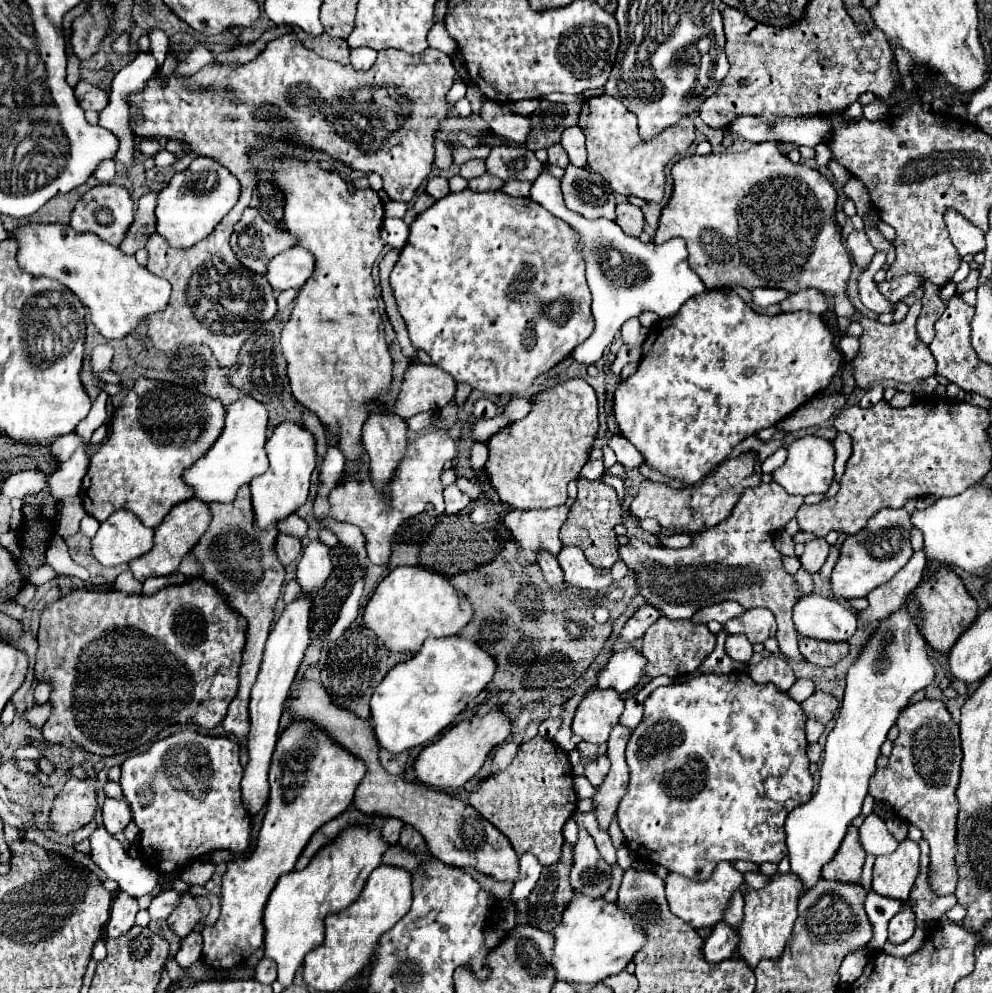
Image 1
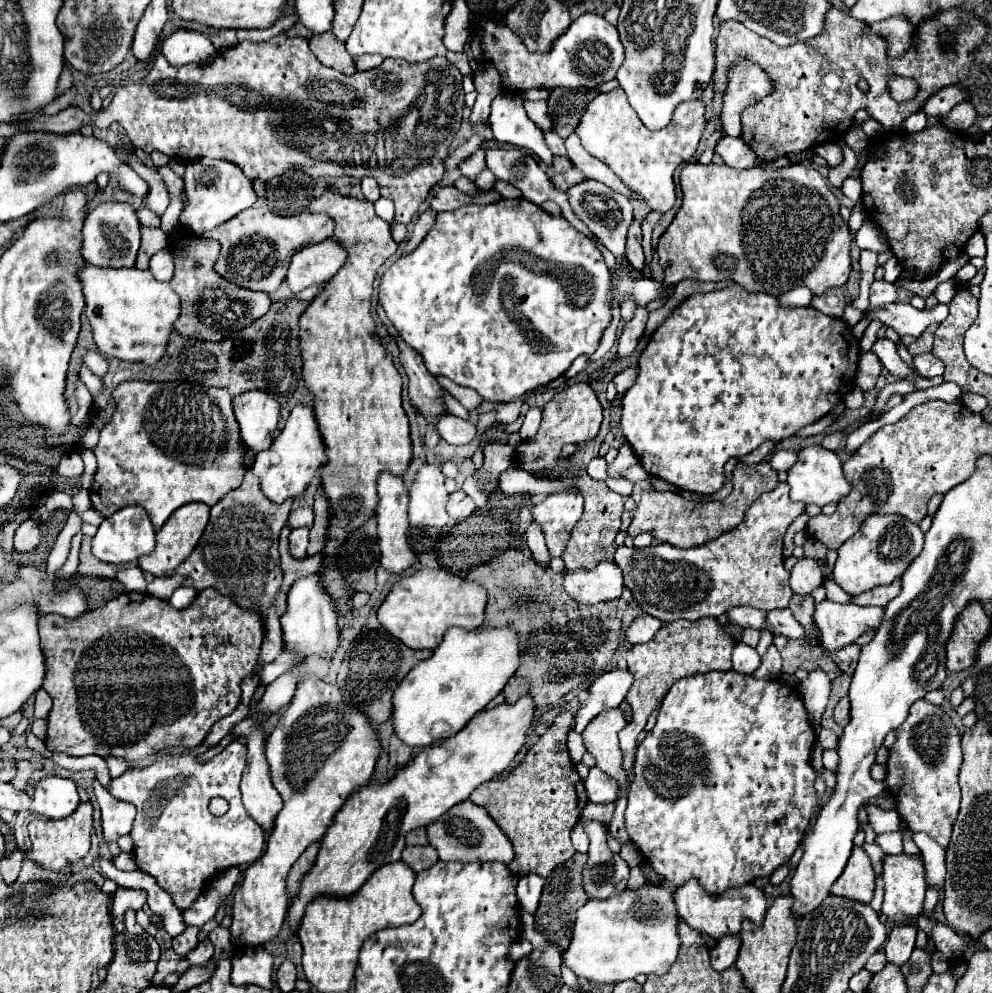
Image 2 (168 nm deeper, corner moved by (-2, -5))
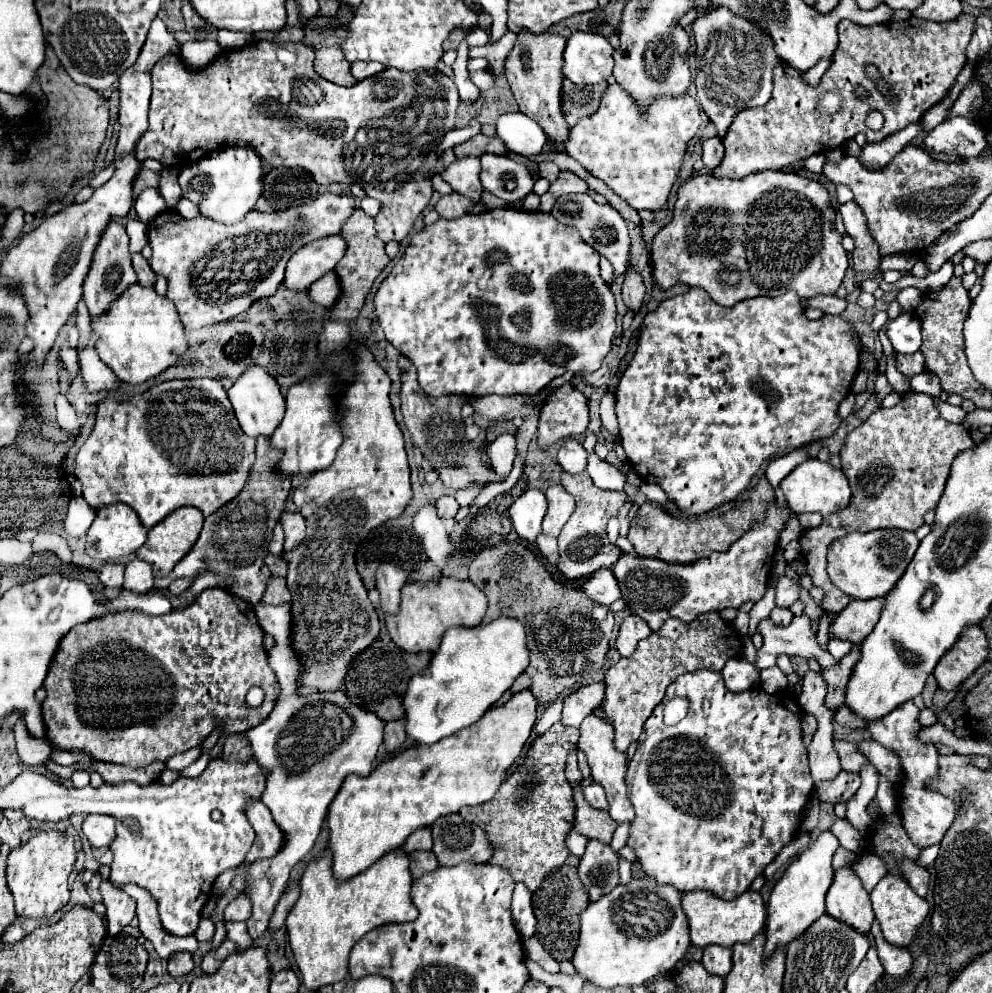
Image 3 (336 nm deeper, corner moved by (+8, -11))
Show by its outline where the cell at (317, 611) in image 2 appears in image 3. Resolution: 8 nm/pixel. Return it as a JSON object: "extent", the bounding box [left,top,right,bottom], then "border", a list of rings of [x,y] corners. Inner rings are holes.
{"extent":[244,604,384,940],"border":[[[258,604],[254,610],[262,630],[272,634],[276,640],[274,648],[268,652],[268,660],[276,674],[278,698],[270,716],[250,728],[244,736],[252,744],[256,762],[266,770],[266,788],[260,800],[270,808],[274,822],[284,834],[284,844],[276,856],[256,860],[248,866],[244,894],[252,902],[252,914],[246,920],[246,926],[252,940],[258,940],[268,930],[270,916],[288,884],[290,870],[312,850],[328,814],[328,806],[338,794],[344,778],[348,774],[368,776],[372,772],[372,762],[382,744],[384,724],[378,716],[372,716],[372,712],[364,712],[362,708],[348,704],[344,692],[342,702],[330,702],[330,694],[322,692],[302,696],[298,676],[304,666],[294,650],[292,606]]]}

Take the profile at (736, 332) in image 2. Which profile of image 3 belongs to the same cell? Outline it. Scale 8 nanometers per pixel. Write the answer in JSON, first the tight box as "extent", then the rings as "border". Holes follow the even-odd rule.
{"extent":[616,288,858,516],"border":[[[690,288],[690,292],[672,296],[664,300],[656,312],[644,318],[644,326],[640,330],[640,340],[634,358],[630,360],[618,388],[616,388],[616,416],[620,428],[620,442],[626,452],[628,462],[632,464],[634,472],[642,478],[642,482],[658,484],[666,492],[670,500],[674,500],[680,510],[688,512],[690,516],[704,514],[712,508],[718,508],[724,502],[730,502],[740,496],[740,492],[750,484],[752,476],[760,470],[760,466],[792,448],[802,448],[812,440],[820,440],[836,432],[840,426],[838,418],[838,404],[850,392],[850,384],[858,370],[858,346],[852,342],[852,324],[842,320],[840,316],[822,316],[820,320],[808,320],[800,306],[800,298],[796,292],[786,292],[776,298],[748,298],[730,308],[720,306],[714,302],[702,288]]]}

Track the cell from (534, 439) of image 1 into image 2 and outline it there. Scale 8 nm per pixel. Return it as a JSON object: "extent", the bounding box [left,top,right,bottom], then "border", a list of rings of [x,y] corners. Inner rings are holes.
{"extent":[516,382,602,472],"border":[[[578,382],[562,388],[542,410],[542,426],[536,438],[518,444],[516,458],[520,458],[520,468],[528,472],[546,472],[556,462],[560,462],[560,450],[564,444],[580,444],[592,440],[600,430],[600,422],[602,422],[602,406],[590,384]]]}

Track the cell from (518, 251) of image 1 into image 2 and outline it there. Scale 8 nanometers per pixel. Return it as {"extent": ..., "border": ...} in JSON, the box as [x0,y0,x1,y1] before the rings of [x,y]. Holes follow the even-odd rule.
{"extent":[378,198,612,402],"border":[[[524,198],[498,200],[488,206],[464,206],[464,208],[452,210],[452,212],[438,212],[434,228],[426,234],[426,238],[418,244],[418,248],[414,252],[410,252],[408,256],[398,258],[384,272],[382,282],[380,282],[378,302],[386,310],[390,322],[402,334],[404,342],[420,352],[420,356],[424,358],[424,364],[432,376],[446,376],[460,386],[474,388],[484,400],[490,400],[490,402],[510,402],[516,396],[522,396],[526,392],[532,392],[532,390],[556,380],[572,366],[572,362],[578,356],[582,356],[582,354],[590,356],[598,348],[604,330],[612,322],[610,274],[604,264],[602,252],[592,244],[592,240],[588,240],[576,228],[572,228],[562,216],[552,216],[552,214],[544,212],[540,206],[526,202]],[[492,260],[496,260],[498,266],[494,270],[490,270],[488,274],[480,274],[480,266],[486,262],[492,262]]]}

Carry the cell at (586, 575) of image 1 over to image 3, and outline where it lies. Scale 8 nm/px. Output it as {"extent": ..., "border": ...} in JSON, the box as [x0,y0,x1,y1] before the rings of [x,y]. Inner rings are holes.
{"extent":[580,568,620,606],"border":[[[608,568],[596,570],[580,588],[584,594],[588,594],[596,604],[610,606],[614,600],[620,598],[620,588],[614,578],[614,574]]]}

